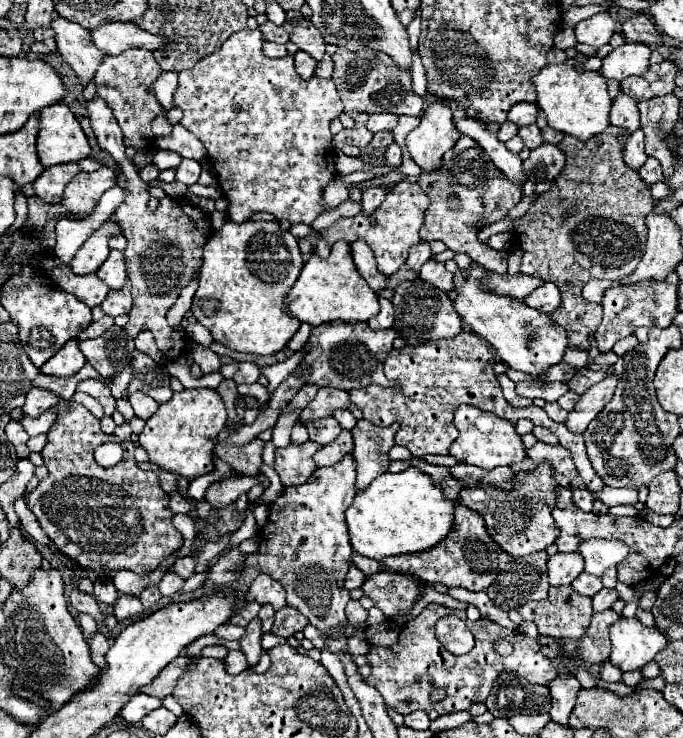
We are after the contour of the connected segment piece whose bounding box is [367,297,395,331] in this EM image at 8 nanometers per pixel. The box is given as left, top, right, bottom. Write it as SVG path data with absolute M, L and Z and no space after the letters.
M379 297L379 305L381 305L381 311L367 321L367 325L371 329L375 329L375 331L377 329L389 329L393 325L393 319L395 319L395 309L393 309L393 305L391 305L389 299Z

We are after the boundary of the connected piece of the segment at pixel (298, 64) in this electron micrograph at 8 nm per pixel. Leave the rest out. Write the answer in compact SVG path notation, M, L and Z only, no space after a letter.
M305 51L295 53L295 69L297 69L301 79L311 79L313 71L315 71L315 65L317 65L317 61L311 55L307 55Z

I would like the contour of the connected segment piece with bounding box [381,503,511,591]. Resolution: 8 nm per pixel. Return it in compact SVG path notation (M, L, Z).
M457 503L453 531L437 547L431 547L427 551L413 553L413 555L381 559L381 563L385 563L395 573L415 575L427 583L439 581L445 587L463 587L467 591L485 591L495 581L495 575L507 565L509 559L511 559L511 555L501 551L499 545L489 537L483 517L479 513L463 507L461 503Z

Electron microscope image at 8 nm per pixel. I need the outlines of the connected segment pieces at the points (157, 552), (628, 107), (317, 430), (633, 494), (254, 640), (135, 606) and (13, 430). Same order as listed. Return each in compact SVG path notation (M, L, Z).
M71 403L69 409L57 417L47 433L47 445L41 455L49 475L41 479L35 491L25 495L27 507L37 517L41 529L59 547L63 555L79 563L81 567L93 569L101 579L113 577L119 569L129 569L133 573L155 571L165 557L175 553L183 545L181 533L173 527L173 511L169 509L169 495L159 485L159 475L155 471L139 469L133 451L133 441L119 443L123 447L123 459L115 467L101 467L95 463L93 453L99 445L115 441L115 435L105 435L99 427L99 419L93 417L83 405Z
M619 93L611 107L611 125L621 127L627 133L635 133L639 129L639 111L635 99L625 93Z
M325 417L325 419L315 419L315 421L307 421L303 423L307 427L309 439L319 443L319 445L327 445L333 439L337 439L337 435L341 433L341 425L337 423L335 417Z
M603 487L603 491L597 491L591 495L595 499L599 499L601 503L605 503L607 507L613 505L635 505L637 503L637 489L611 489L611 487Z
M251 619L251 623L245 627L245 635L239 639L239 649L247 657L247 667L255 667L261 655L261 621Z
M119 593L119 597L117 597L113 607L115 607L115 617L119 621L135 617L137 613L143 611L143 605L141 605L141 601L135 595L123 595L123 593Z
M9 421L9 423L5 425L5 433L7 433L7 439L13 443L17 457L29 457L29 453L31 453L31 451L27 449L27 439L29 439L29 435L27 435L27 431L23 429L23 425L21 425L19 421Z

